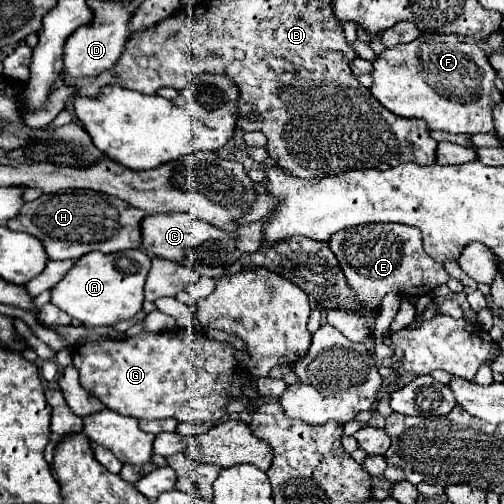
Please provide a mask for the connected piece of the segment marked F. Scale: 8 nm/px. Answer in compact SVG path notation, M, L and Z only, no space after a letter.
M428 33L418 39L384 49L372 61L374 85L370 93L394 115L424 119L428 129L448 133L492 133L494 107L502 101L502 93L494 85L496 71L488 63L488 55L476 43L466 43L458 35Z

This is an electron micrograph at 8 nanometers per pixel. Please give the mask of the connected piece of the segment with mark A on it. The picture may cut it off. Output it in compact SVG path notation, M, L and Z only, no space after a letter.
M128 249L104 255L92 251L82 255L74 267L52 287L52 303L66 311L74 321L90 327L112 325L122 319L132 319L144 301L144 281L146 269L150 269L150 259L140 249Z

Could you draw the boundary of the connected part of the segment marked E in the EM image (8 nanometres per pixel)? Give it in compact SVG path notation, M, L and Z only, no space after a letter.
M372 223L338 231L330 239L330 249L336 255L348 285L356 295L356 303L378 307L388 293L400 297L420 297L432 293L450 277L422 249L422 237L416 227L396 223Z

